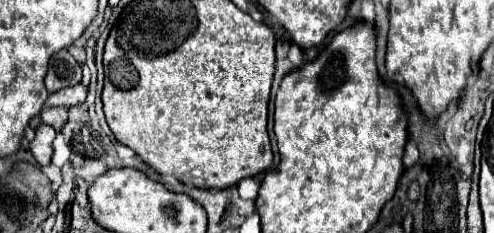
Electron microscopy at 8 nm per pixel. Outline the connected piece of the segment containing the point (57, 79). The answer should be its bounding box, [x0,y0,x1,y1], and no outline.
[45,50,81,92]

